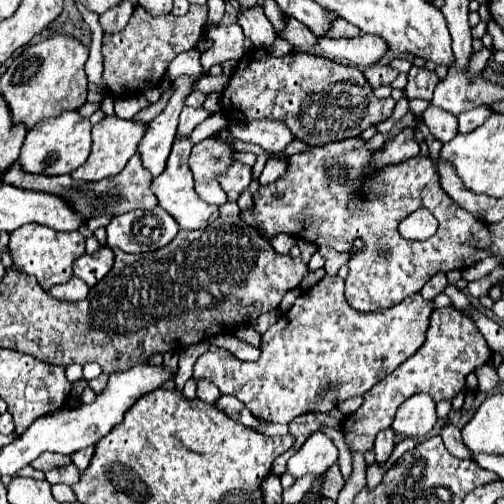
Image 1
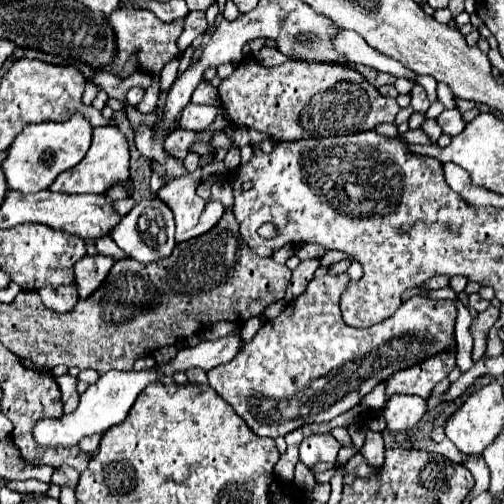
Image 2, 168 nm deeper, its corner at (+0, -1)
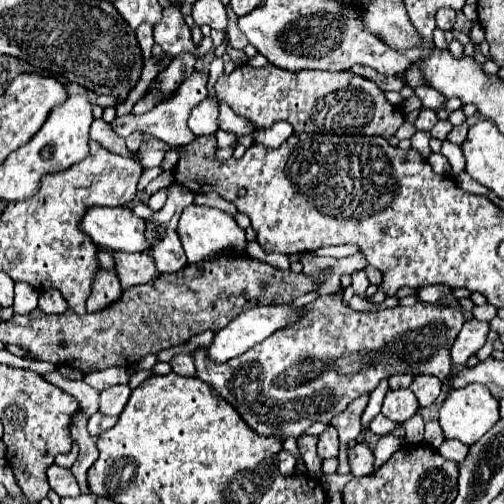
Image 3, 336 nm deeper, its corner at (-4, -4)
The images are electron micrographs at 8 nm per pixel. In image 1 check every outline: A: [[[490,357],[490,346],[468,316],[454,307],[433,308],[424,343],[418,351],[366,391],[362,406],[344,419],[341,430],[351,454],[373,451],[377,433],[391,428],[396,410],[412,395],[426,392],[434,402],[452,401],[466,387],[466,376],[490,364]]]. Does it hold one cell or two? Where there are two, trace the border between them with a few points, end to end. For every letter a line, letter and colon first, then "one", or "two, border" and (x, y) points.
A: one

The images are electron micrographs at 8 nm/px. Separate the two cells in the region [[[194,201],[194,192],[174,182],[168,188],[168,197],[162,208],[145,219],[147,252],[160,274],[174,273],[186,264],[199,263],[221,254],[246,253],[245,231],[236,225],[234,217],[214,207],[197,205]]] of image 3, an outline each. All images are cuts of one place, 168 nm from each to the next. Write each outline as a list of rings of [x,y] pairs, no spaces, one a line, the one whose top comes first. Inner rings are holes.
[[[172,183],[168,188],[168,197],[162,208],[152,212],[151,217],[145,219],[145,240],[147,243],[147,252],[150,254],[152,260],[155,263],[156,269],[160,274],[169,274],[176,271],[180,271],[187,264],[187,258],[185,251],[180,241],[180,236],[177,233],[177,224],[179,215],[181,215],[184,208],[192,204],[195,201],[194,192],[179,185],[178,183]]]
[[[192,202],[179,215],[177,233],[182,241],[187,264],[199,263],[199,261],[208,260],[221,254],[246,253],[245,231],[236,225],[232,215],[214,207],[197,205]]]

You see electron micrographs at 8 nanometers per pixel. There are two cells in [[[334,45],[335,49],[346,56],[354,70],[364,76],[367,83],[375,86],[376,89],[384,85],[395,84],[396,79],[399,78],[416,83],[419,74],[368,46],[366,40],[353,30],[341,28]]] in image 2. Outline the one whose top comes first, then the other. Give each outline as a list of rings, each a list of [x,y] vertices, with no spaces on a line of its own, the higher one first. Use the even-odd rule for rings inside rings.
[[[341,28],[334,45],[335,49],[338,49],[340,53],[343,53],[343,56],[346,56],[350,65],[362,64],[379,72],[390,74],[397,79],[403,78],[410,80],[411,83],[416,83],[416,78],[419,74],[405,68],[397,60],[388,58],[388,56],[384,56],[384,54],[380,54],[374,48],[368,46],[366,40],[353,30]]]
[[[354,64],[352,67],[354,67],[354,70],[356,70],[361,76],[364,76],[367,83],[375,86],[376,89],[379,89],[384,85],[396,83],[396,77],[374,70],[372,67],[362,64]]]

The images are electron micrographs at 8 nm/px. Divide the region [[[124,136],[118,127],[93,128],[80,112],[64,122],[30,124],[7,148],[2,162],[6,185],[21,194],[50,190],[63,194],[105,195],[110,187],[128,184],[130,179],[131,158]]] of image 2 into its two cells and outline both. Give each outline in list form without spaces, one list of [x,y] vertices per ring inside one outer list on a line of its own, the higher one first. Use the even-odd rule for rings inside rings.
[[[75,112],[64,122],[42,122],[30,124],[6,151],[2,162],[2,172],[5,174],[9,190],[21,194],[38,193],[47,190],[61,172],[74,168],[87,155],[93,137],[93,127],[90,121],[80,112]]]
[[[103,126],[93,128],[90,149],[84,159],[74,168],[61,172],[47,190],[63,194],[96,194],[107,193],[116,184],[128,184],[130,179],[130,151],[128,140],[118,127]]]

